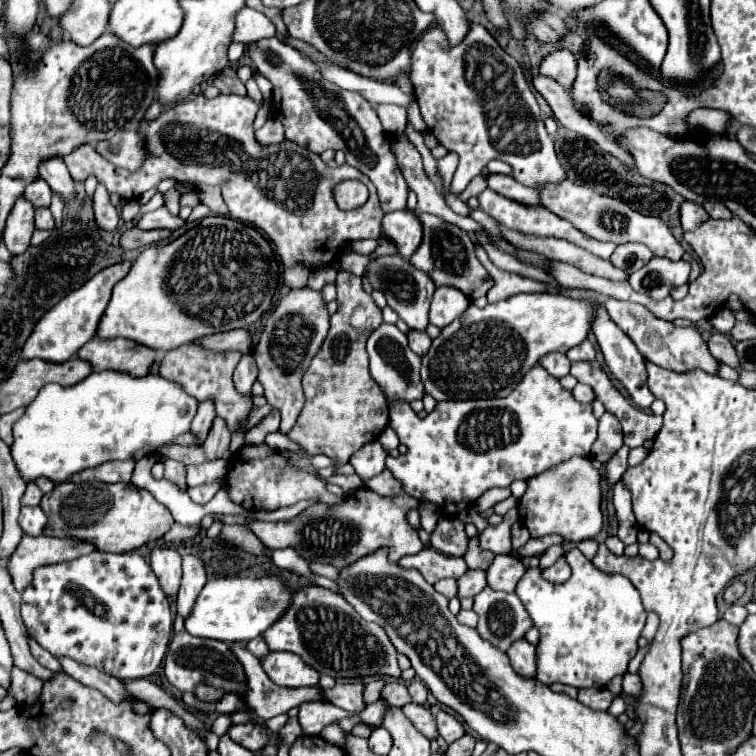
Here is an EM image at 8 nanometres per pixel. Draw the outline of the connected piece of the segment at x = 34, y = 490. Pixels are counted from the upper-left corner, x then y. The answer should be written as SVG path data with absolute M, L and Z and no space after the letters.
M28 483L26 493L22 497L22 505L40 505L40 499L42 499L42 491L38 489L38 485L36 483Z

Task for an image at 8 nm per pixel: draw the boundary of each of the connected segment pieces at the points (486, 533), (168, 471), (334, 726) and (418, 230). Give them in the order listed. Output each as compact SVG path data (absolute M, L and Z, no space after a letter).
M512 509L504 515L504 521L500 525L488 525L480 533L480 547L488 549L496 555L508 555L512 551L510 543L510 529L518 521L518 511Z
M164 459L164 477L178 483L180 487L186 487L186 481L184 481L184 463L180 461L168 461Z
M338 721L326 725L326 727L322 729L320 737L324 737L324 739L326 739L328 743L332 743L332 745L340 745L342 749L346 749L346 731L342 731L342 727L338 725Z
M394 211L384 215L382 219L384 237L392 237L396 245L400 245L400 255L410 259L410 255L418 249L422 241L422 225L418 217L410 211Z

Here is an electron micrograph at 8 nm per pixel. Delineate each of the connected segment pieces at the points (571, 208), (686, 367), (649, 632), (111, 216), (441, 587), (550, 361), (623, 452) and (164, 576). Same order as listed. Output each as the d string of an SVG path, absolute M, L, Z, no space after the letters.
M562 181L560 185L548 185L540 191L540 199L542 205L552 211L554 215L558 215L560 219L570 221L576 229L584 231L586 235L600 239L600 241L612 241L616 245L620 243L644 243L654 255L662 255L668 257L672 261L682 259L684 249L682 245L676 241L676 237L670 233L668 225L658 219L658 217L648 217L648 215L640 215L636 211L632 211L626 203L622 203L620 199L612 199L612 197L604 197L598 195L596 191L584 187L584 185L576 185L572 181Z
M606 299L606 311L608 311L610 319L636 343L640 353L650 363L670 369L670 371L686 373L692 369L700 369L704 373L718 375L718 361L708 351L708 343L704 341L700 331L696 331L696 327L692 327L692 325L690 327L676 327L674 323L668 323L668 321L652 315L646 307L642 307L638 303L630 303L630 301Z
M651 612L648 614L646 624L642 630L641 636L648 641L652 641L659 625L659 617L656 613Z
M98 185L94 191L94 215L96 215L96 223L100 229L104 229L104 231L116 231L118 229L120 213L110 203L110 195L104 189L104 185Z
M445 578L435 583L434 588L444 597L452 599L457 594L457 581L453 578Z
M548 353L548 355L544 355L542 359L540 359L540 365L550 373L550 375L554 375L556 379L560 379L560 377L564 377L564 375L568 375L570 373L570 361L568 361L568 357L564 355L564 353Z
M624 445L618 453L616 453L616 457L612 457L608 463L606 463L606 481L608 481L608 485L612 487L612 485L616 485L618 481L620 481L620 477L624 475L624 471L628 469L628 463L626 463L626 459L628 459L628 447Z
M158 545L150 553L150 567L166 595L174 597L182 579L182 557L174 547Z

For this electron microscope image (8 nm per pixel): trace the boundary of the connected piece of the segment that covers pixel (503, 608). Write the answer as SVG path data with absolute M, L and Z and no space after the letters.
M484 587L474 597L474 611L480 617L476 631L500 651L508 651L510 645L524 639L526 631L532 627L528 611L514 593Z

